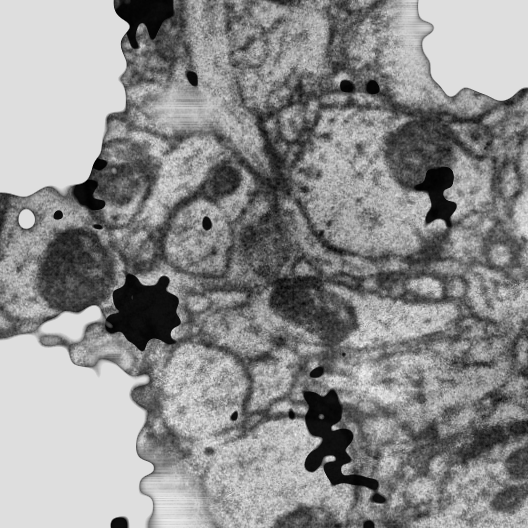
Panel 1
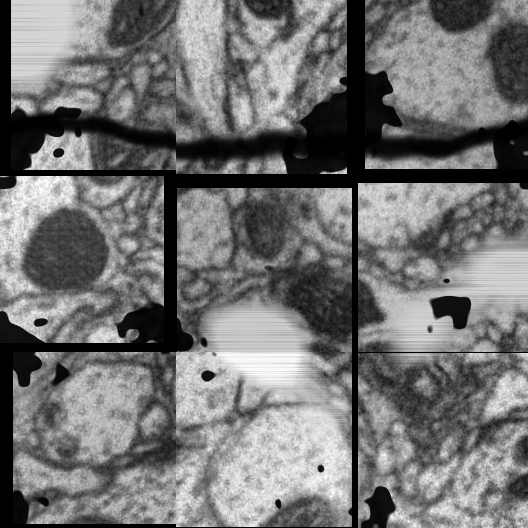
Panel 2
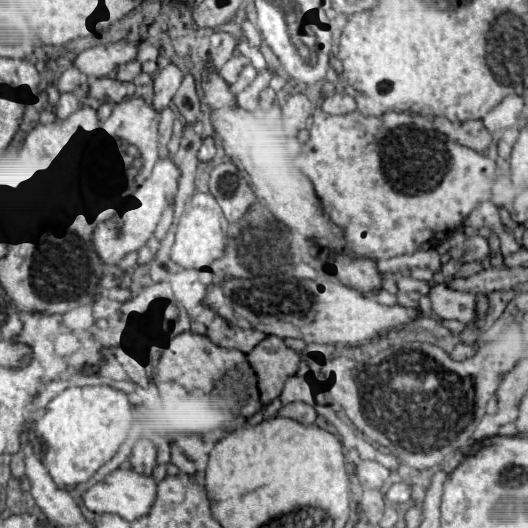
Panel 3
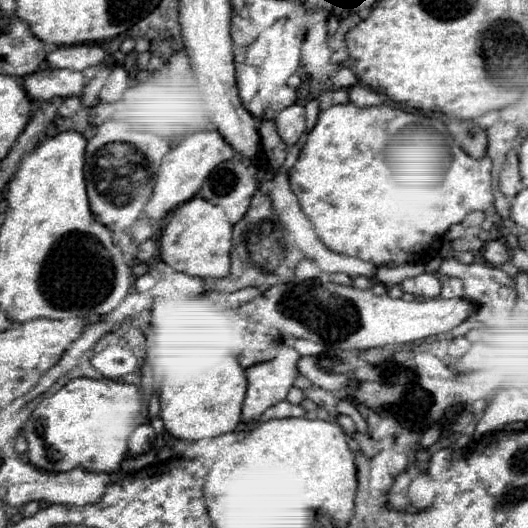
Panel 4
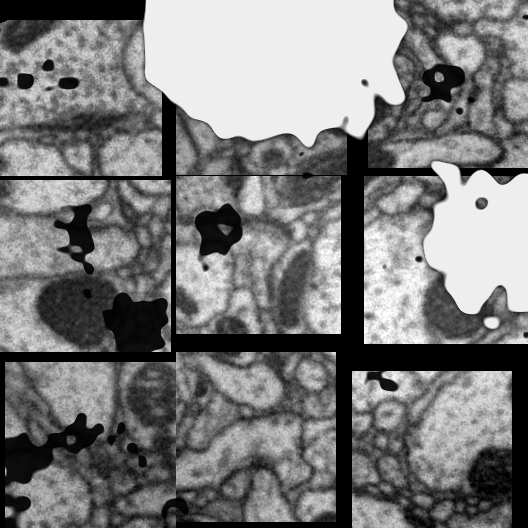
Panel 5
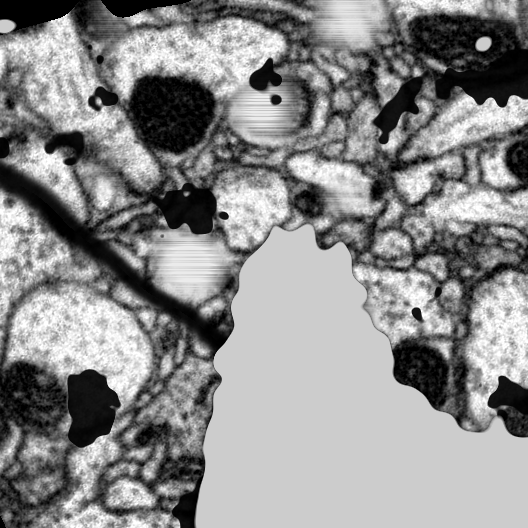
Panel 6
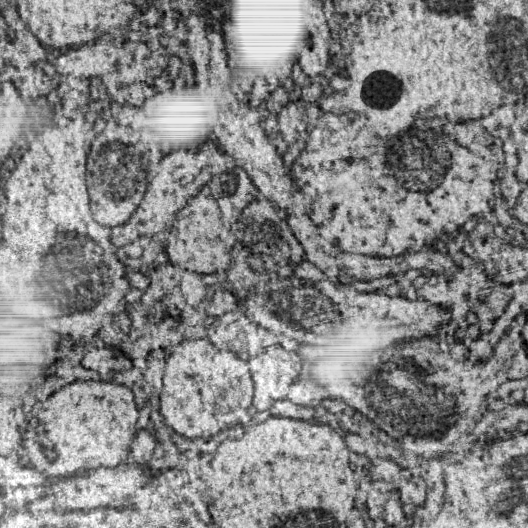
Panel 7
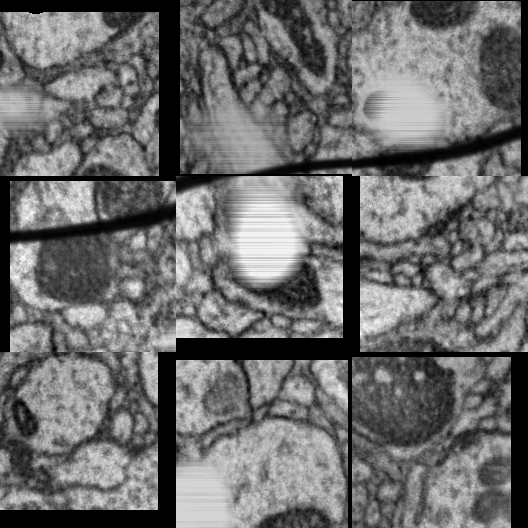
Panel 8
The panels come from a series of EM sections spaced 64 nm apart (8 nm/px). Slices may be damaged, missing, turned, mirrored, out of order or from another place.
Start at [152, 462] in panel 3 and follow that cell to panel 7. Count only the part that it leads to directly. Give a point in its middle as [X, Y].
[144, 444]

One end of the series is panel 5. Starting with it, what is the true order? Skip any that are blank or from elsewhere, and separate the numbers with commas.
5, 6, 2, 4, 1, 7, 8, 3

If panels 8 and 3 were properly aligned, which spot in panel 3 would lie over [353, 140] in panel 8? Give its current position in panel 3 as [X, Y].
[357, 124]

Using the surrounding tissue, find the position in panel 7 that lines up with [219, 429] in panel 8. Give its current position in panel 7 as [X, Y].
[225, 429]

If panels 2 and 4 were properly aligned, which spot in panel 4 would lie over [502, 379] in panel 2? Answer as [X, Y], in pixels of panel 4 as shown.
[496, 392]

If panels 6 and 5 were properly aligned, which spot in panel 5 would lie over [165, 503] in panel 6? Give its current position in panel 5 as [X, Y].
[400, 5]

